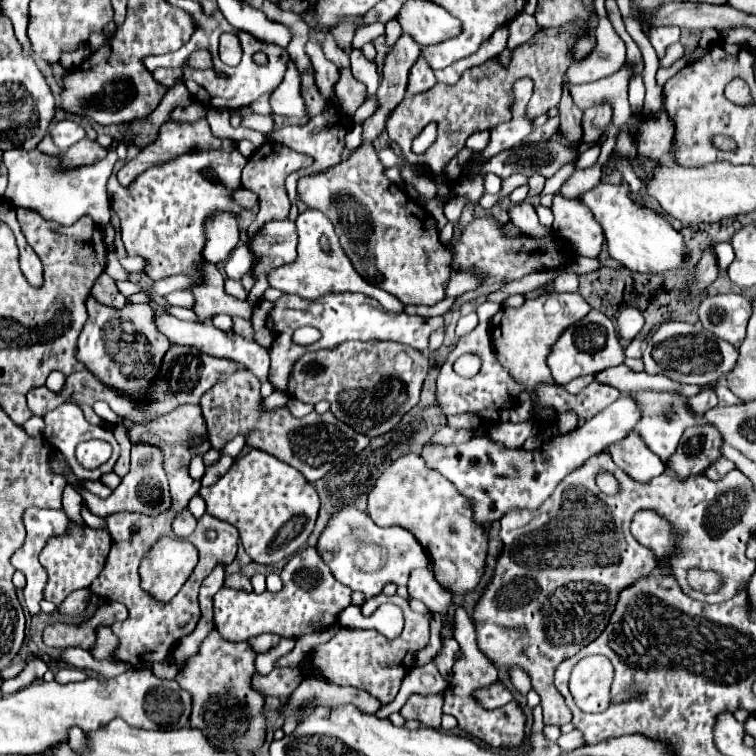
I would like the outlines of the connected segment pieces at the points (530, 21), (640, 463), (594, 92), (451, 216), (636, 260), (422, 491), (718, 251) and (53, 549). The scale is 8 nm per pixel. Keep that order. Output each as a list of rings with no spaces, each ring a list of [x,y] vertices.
[[[520,13],[516,19],[512,19],[512,21],[508,23],[508,31],[510,31],[508,45],[506,45],[506,49],[504,49],[504,51],[498,55],[500,63],[508,63],[512,49],[516,49],[518,45],[522,45],[522,43],[530,41],[530,39],[536,35],[536,31],[538,31],[538,25],[536,25],[536,19],[534,19],[534,15]]]
[[[630,433],[626,439],[612,445],[610,455],[612,455],[614,463],[622,471],[626,471],[626,475],[636,479],[638,483],[648,483],[650,479],[664,473],[664,465],[658,459],[658,455],[654,455],[642,443],[642,439],[638,439],[636,433]]]
[[[624,65],[620,71],[614,75],[602,77],[594,83],[584,83],[584,85],[570,85],[570,95],[574,99],[574,105],[580,109],[588,109],[592,105],[608,101],[612,105],[612,121],[616,127],[622,127],[626,119],[632,115],[630,105],[628,105],[628,81],[634,73],[634,67]]]
[[[456,195],[454,199],[446,201],[444,213],[446,213],[448,221],[458,221],[458,219],[460,219],[460,213],[462,213],[462,209],[464,209],[464,205],[466,205],[466,199],[462,199],[462,195]]]
[[[606,185],[590,189],[588,193],[578,195],[586,207],[590,207],[594,219],[604,231],[608,253],[628,271],[638,273],[660,273],[664,269],[676,269],[684,263],[684,241],[682,235],[664,219],[662,213],[638,203],[630,197],[630,189],[622,185]]]
[[[408,453],[394,461],[376,481],[368,495],[370,519],[378,527],[398,525],[408,529],[432,559],[434,577],[454,597],[462,597],[474,591],[486,571],[488,555],[488,531],[482,523],[474,523],[474,507],[458,495],[458,489],[438,471],[430,471],[426,461]]]
[[[714,243],[712,253],[716,257],[716,263],[718,263],[720,271],[724,271],[728,267],[728,263],[734,259],[734,251],[732,251],[730,243]]]
[[[74,523],[70,525],[70,531],[66,537],[50,539],[40,555],[40,563],[48,571],[48,585],[44,589],[44,599],[52,601],[54,605],[60,605],[72,591],[90,587],[90,583],[100,575],[106,563],[110,545],[112,545],[110,533],[94,531],[94,529],[80,531]]]

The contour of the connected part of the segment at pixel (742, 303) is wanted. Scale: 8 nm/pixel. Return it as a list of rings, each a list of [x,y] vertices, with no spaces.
[[[708,295],[698,309],[702,327],[736,347],[744,341],[750,315],[752,303],[740,295]]]

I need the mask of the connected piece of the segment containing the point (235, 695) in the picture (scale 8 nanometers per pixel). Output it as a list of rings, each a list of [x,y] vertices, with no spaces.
[[[210,631],[210,635],[200,643],[200,649],[194,657],[188,657],[184,661],[184,667],[180,669],[176,681],[178,685],[192,695],[192,715],[190,715],[190,727],[198,727],[218,747],[220,751],[238,751],[242,753],[256,753],[264,745],[266,739],[266,713],[264,713],[264,695],[252,687],[252,675],[256,671],[256,651],[248,641],[230,643],[228,639],[222,639],[218,631]]]

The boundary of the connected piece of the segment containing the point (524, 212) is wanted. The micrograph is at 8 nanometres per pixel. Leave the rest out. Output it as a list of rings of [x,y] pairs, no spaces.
[[[520,203],[508,209],[512,223],[524,233],[524,235],[554,235],[552,227],[544,227],[538,221],[538,215],[530,203]]]

